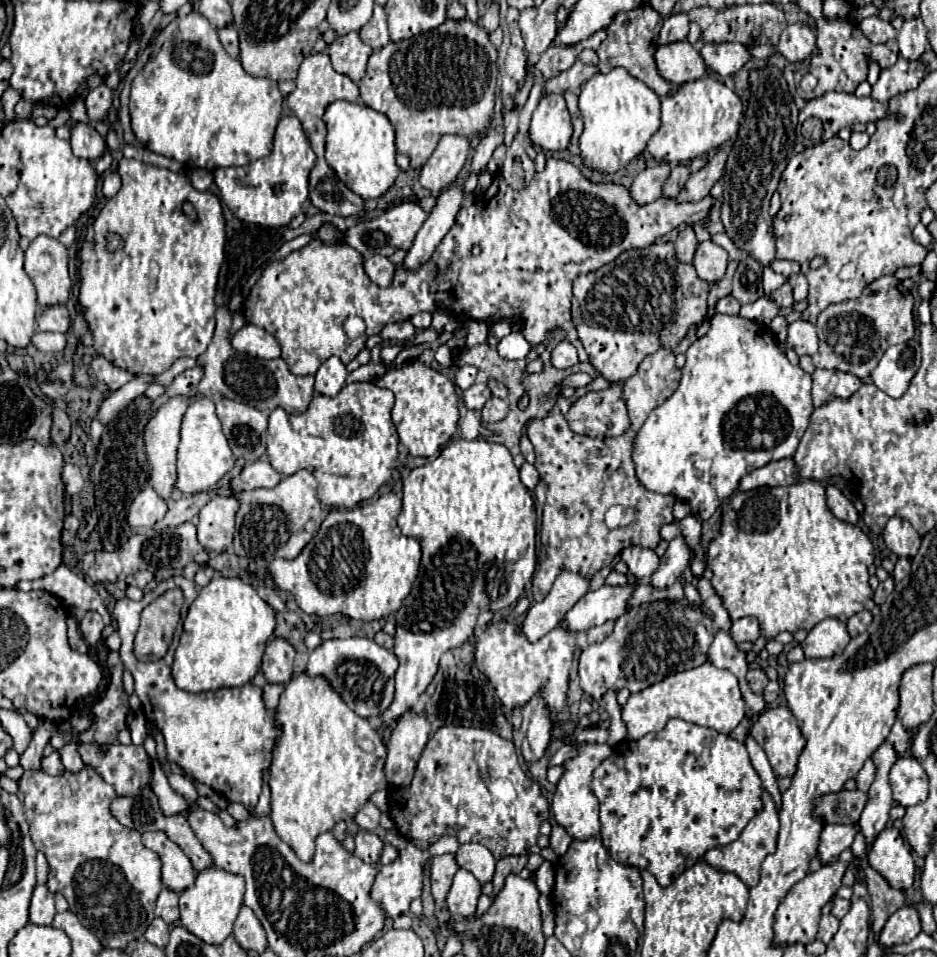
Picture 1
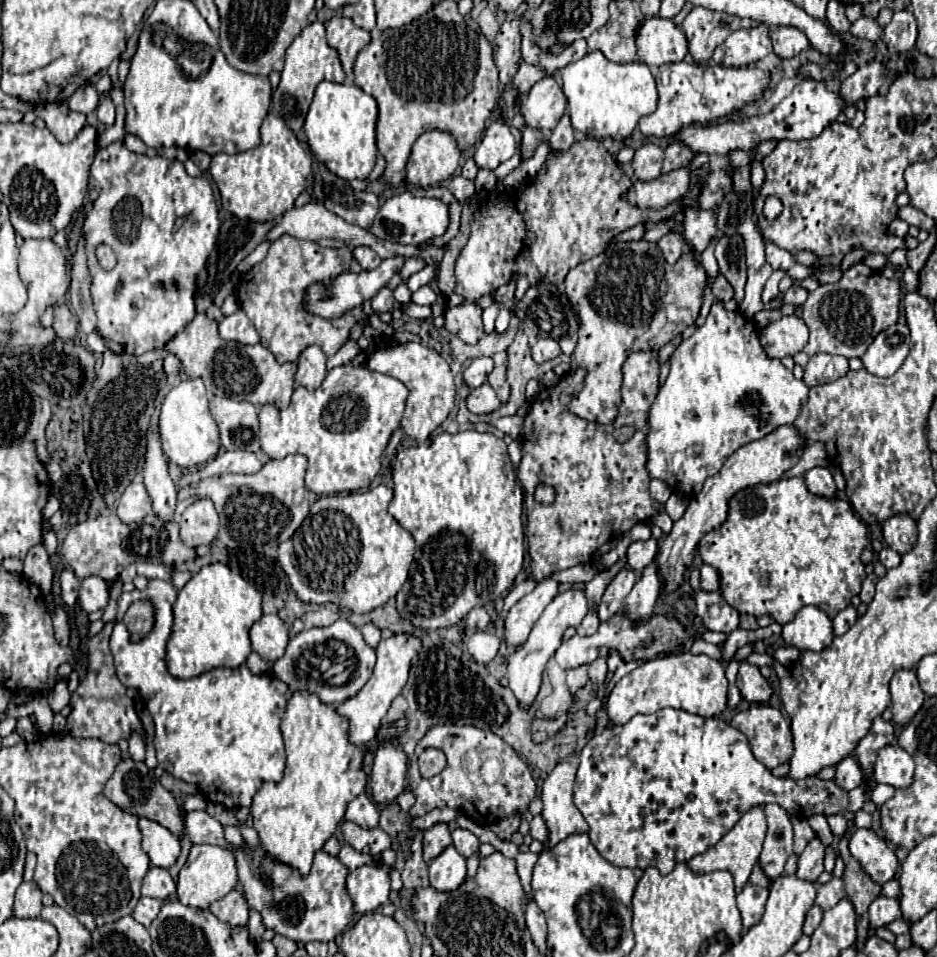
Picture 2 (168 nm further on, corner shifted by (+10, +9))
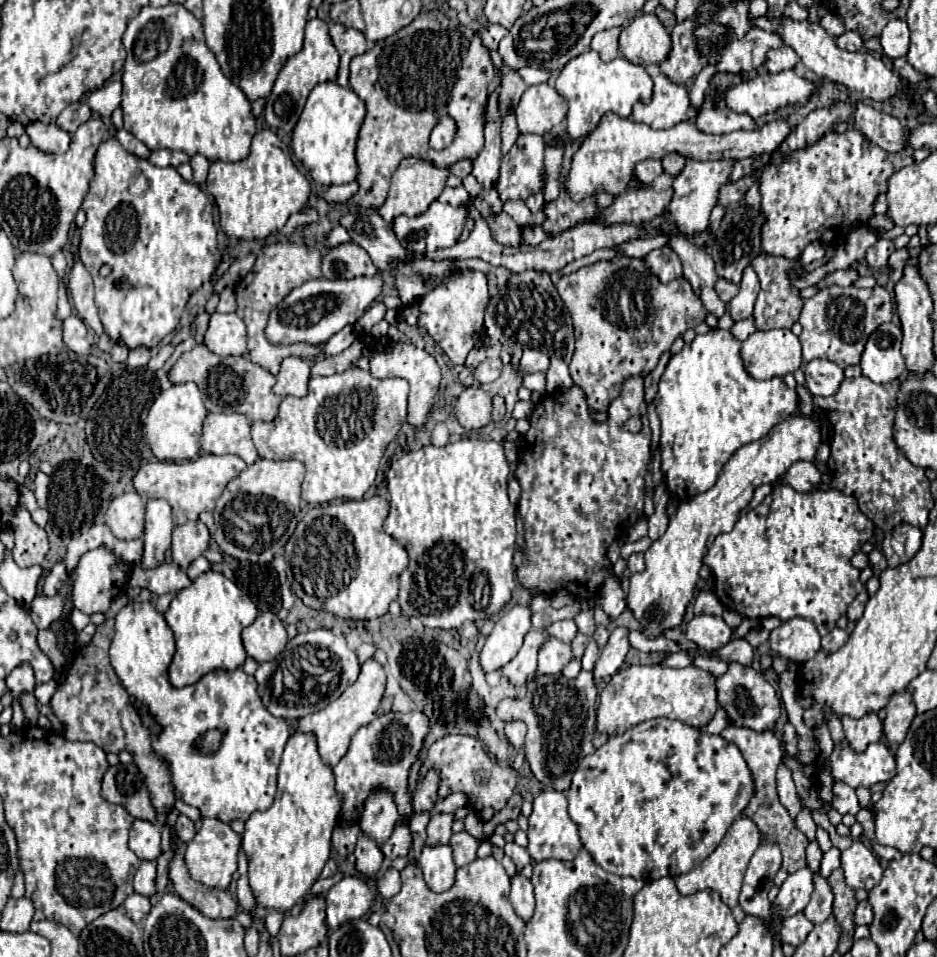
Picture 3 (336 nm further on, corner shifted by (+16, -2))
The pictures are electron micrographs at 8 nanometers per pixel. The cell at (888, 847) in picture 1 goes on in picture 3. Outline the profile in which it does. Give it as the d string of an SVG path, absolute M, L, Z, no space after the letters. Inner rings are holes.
M854 840L854 844L842 852L840 862L842 862L846 884L854 890L856 888L872 890L882 878L882 866L878 858L872 854L870 848L866 848L858 840Z

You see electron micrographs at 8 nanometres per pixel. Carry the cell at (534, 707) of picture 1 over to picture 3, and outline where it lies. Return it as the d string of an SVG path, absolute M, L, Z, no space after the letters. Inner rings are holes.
M530 630L524 636L524 644L522 644L520 652L502 668L502 674L508 676L514 686L524 686L528 676L536 672L538 650L546 638L548 638L548 634L544 630Z

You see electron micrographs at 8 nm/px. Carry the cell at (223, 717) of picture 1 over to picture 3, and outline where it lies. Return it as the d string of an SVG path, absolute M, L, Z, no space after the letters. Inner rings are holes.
M134 602L124 606L116 616L116 636L110 646L110 662L122 680L124 688L136 700L148 704L150 714L162 724L162 732L154 738L154 748L160 748L162 756L168 760L172 772L172 784L176 796L186 804L196 806L204 818L220 818L230 824L232 820L246 820L256 810L268 810L276 796L276 772L284 744L290 736L288 724L282 718L274 718L262 706L256 692L256 680L244 674L242 668L236 670L214 670L208 672L200 682L186 688L172 688L168 680L168 666L174 656L174 636L168 628L162 614L156 612L152 602ZM198 712L204 712L204 718L198 718ZM218 728L224 732L220 750L216 754L200 754L192 748L194 740L206 730Z

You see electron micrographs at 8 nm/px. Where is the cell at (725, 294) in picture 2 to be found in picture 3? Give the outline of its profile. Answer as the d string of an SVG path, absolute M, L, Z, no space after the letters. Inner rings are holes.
M718 278L718 282L716 282L716 292L718 292L718 296L728 304L728 302L738 294L738 284L728 282L726 278Z

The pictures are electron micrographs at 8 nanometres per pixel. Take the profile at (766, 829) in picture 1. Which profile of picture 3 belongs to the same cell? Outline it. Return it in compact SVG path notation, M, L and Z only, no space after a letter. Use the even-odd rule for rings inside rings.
M740 816L726 832L726 836L722 838L722 842L718 844L718 848L700 864L696 866L692 872L688 874L682 874L682 876L676 876L676 888L682 896L690 896L690 894L696 894L700 890L716 890L722 900L734 908L738 904L738 894L740 894L740 888L742 888L742 878L744 878L744 872L748 868L748 862L752 858L752 854L756 852L756 848L760 846L760 830L756 828L756 824L748 818L748 816Z

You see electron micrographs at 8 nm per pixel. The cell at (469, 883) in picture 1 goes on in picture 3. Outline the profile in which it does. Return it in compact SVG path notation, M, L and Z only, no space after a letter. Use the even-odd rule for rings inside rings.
M448 844L424 846L416 864L422 868L424 880L434 892L444 892L454 884L456 866L452 860L452 848Z

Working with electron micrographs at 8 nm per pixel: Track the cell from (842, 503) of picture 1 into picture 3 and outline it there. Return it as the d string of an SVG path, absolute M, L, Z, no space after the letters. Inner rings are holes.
M800 460L788 468L788 472L784 474L784 482L798 492L812 492L820 484L820 470L814 462Z

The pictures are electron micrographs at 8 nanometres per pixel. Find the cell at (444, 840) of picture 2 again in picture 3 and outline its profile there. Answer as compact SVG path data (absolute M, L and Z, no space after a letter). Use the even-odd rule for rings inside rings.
M434 814L428 822L428 846L436 846L436 844L448 844L450 836L452 836L452 822L454 822L454 814Z

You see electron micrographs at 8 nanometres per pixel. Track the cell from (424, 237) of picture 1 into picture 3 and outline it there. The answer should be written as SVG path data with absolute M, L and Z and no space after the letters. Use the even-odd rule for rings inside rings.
M380 276L372 278L352 278L352 280L310 280L292 290L280 306L272 310L268 316L266 326L266 338L268 342L280 346L280 344L322 344L332 334L342 330L348 324L354 324L370 306L370 302L376 300L376 296L382 292L382 280Z

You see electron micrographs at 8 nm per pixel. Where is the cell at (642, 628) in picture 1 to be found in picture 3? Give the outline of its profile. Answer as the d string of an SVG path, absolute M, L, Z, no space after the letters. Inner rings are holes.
M550 636L544 646L540 646L538 654L538 672L540 674L560 674L562 668L570 662L572 652L570 644L564 644L562 640Z

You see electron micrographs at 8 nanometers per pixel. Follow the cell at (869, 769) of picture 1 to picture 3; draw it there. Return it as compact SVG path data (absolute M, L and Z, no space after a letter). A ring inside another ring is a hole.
M834 782L834 798L832 798L832 806L840 812L840 814L858 814L860 812L860 802L856 798L856 790L850 788L844 782Z

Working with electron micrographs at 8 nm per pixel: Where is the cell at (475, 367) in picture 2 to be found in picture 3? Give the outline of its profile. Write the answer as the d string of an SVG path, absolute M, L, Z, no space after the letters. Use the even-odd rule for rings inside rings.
M488 358L474 370L474 378L480 384L490 384L500 376L500 372L502 372L502 360L500 358Z

